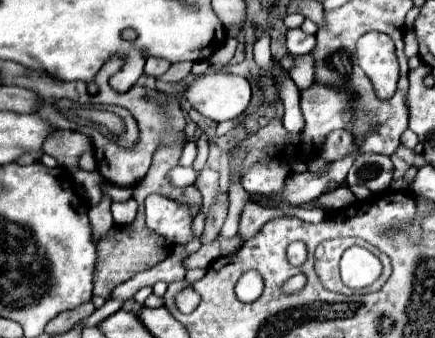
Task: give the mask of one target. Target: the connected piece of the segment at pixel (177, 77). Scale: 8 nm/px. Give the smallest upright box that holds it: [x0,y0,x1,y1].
[162,61,192,83]

